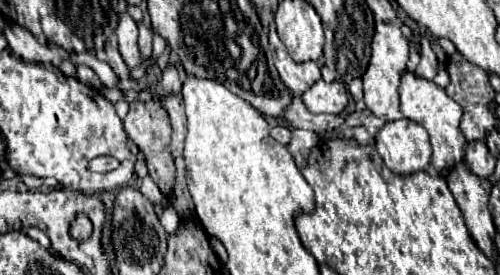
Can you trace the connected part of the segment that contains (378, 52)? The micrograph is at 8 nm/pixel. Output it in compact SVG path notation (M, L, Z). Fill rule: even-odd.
M376 23L376 33L372 39L372 57L370 65L362 77L364 81L364 103L366 107L384 121L402 119L400 113L400 99L398 99L398 85L400 85L400 71L404 71L408 61L408 41L404 39L400 27L392 23Z

